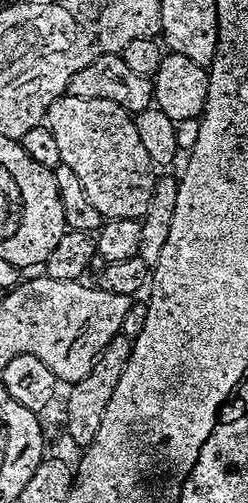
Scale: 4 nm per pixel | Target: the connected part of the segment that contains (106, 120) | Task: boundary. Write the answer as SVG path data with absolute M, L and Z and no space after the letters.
M65 94L49 106L46 123L58 142L58 150L62 153L61 164L70 166L70 170L78 174L82 186L86 186L86 195L90 197L90 202L94 202L95 208L104 215L105 220L143 218L146 214L146 206L150 206L150 198L154 194L157 173L150 162L150 154L146 154L138 138L133 113L114 102Z

